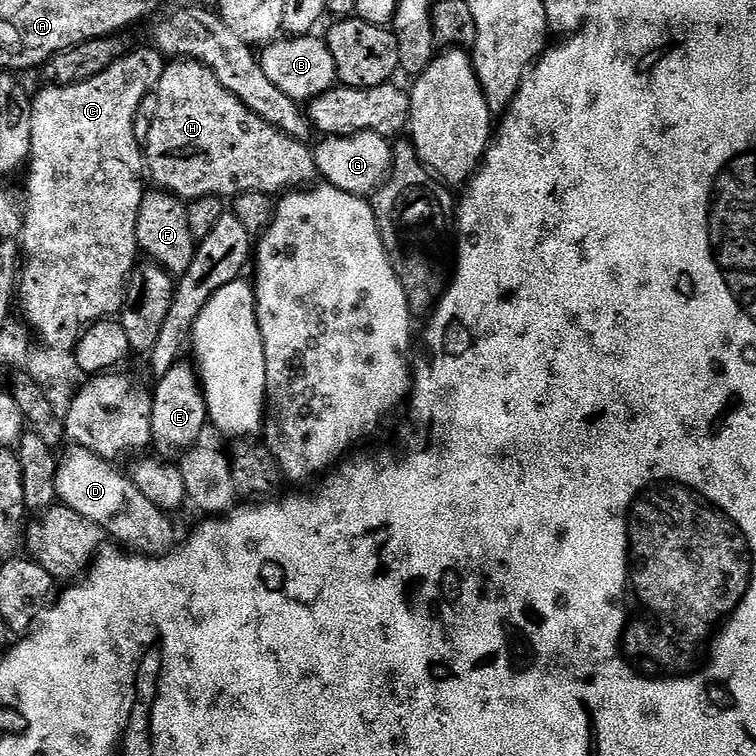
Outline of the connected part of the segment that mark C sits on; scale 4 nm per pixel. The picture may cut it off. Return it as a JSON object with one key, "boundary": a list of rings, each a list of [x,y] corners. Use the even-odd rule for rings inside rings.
{"boundary":[[[147,46],[141,52],[132,52],[129,56],[124,56],[121,60],[113,59],[109,63],[108,67],[104,68],[99,72],[94,78],[90,78],[86,82],[78,82],[77,84],[71,84],[65,88],[57,88],[55,86],[44,86],[44,89],[36,96],[36,101],[33,102],[32,107],[30,107],[30,113],[32,115],[32,121],[30,122],[31,133],[32,133],[32,150],[31,157],[26,164],[26,171],[28,170],[28,200],[26,196],[26,207],[23,209],[24,213],[24,231],[22,233],[22,252],[26,259],[22,264],[22,271],[18,277],[18,304],[24,307],[24,314],[22,314],[23,319],[29,329],[38,337],[39,343],[43,346],[55,346],[59,349],[67,349],[69,346],[76,347],[79,342],[80,337],[83,335],[85,329],[91,327],[92,324],[96,324],[101,320],[106,320],[115,317],[119,313],[120,309],[124,307],[124,293],[128,287],[128,277],[131,276],[133,268],[137,267],[138,259],[138,249],[136,246],[136,223],[138,222],[138,210],[142,206],[142,198],[146,194],[146,188],[144,188],[144,180],[146,184],[146,152],[142,147],[142,140],[136,137],[136,115],[140,112],[140,103],[144,99],[149,99],[150,93],[155,89],[156,83],[162,78],[166,67],[165,57],[161,56],[159,52],[156,51],[155,47]]]}

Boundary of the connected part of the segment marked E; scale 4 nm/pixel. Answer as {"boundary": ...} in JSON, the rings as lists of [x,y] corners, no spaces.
{"boundary":[[[177,362],[159,377],[156,390],[151,393],[153,402],[152,441],[164,452],[180,452],[183,448],[199,445],[204,427],[209,427],[208,407],[197,369],[191,363]]]}

